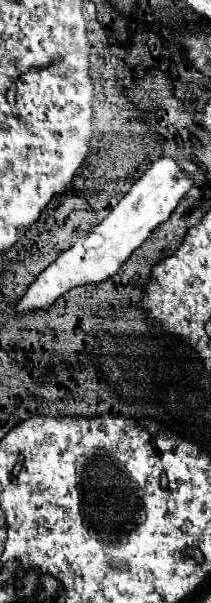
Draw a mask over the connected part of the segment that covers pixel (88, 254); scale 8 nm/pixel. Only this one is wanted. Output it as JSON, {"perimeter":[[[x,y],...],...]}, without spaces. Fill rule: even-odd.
{"perimeter":[[[171,157],[157,159],[141,179],[125,193],[125,197],[115,205],[103,223],[99,223],[91,233],[77,239],[77,243],[61,253],[37,279],[29,285],[25,295],[17,303],[17,313],[27,313],[35,309],[47,309],[57,297],[67,293],[71,287],[101,283],[117,273],[123,261],[151,235],[151,231],[169,219],[173,209],[193,187],[193,179],[185,173],[179,163]]]}

